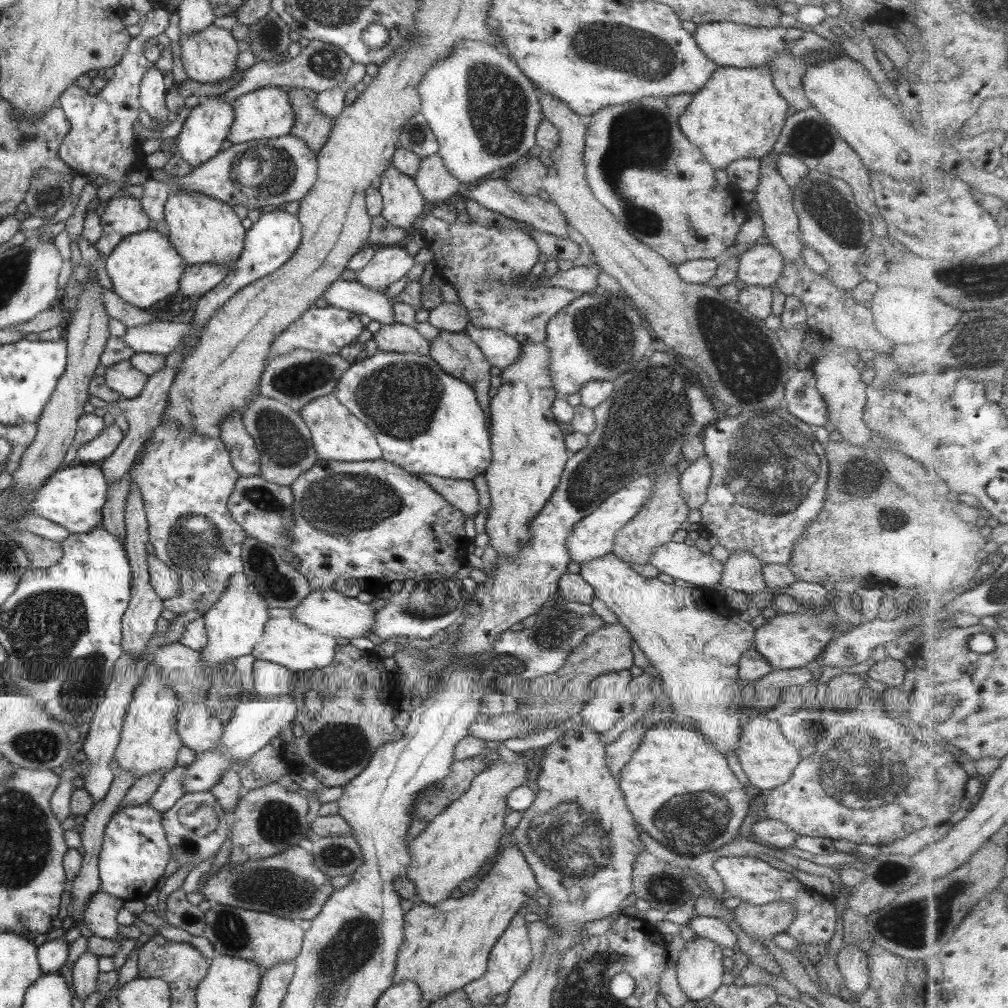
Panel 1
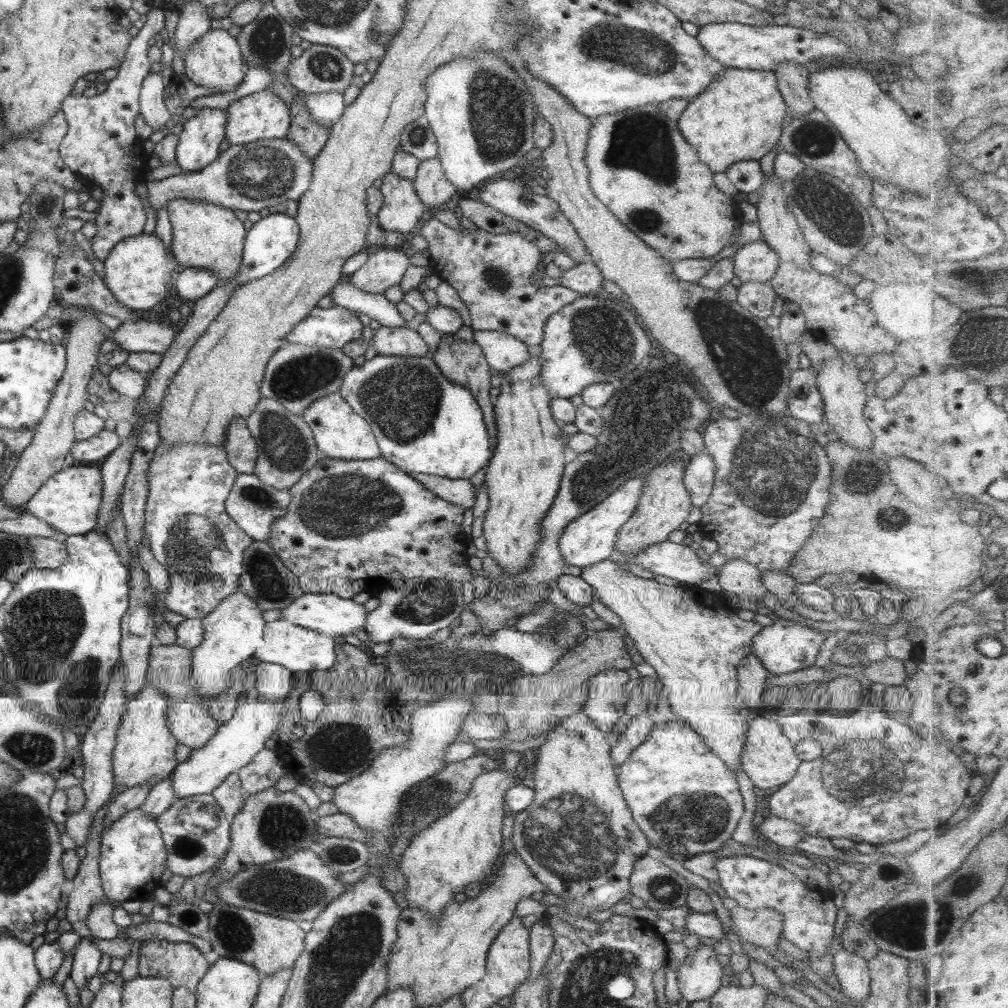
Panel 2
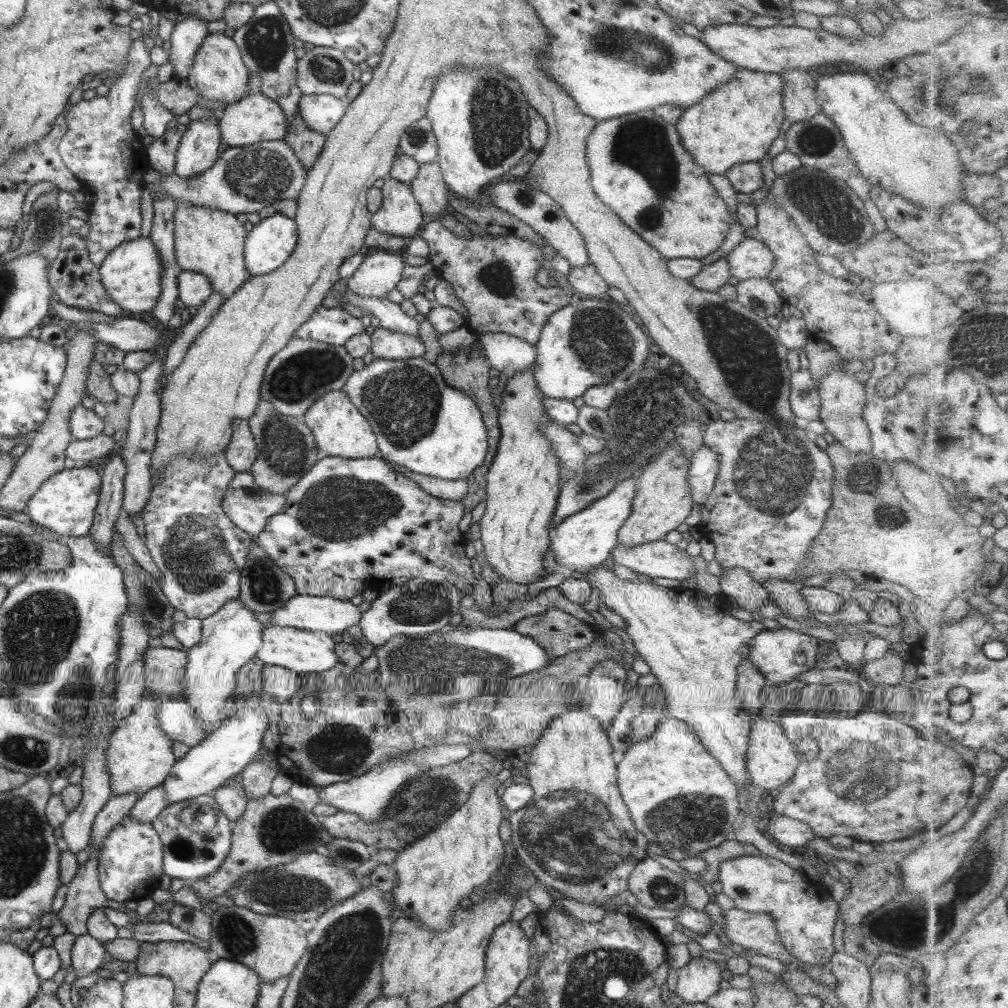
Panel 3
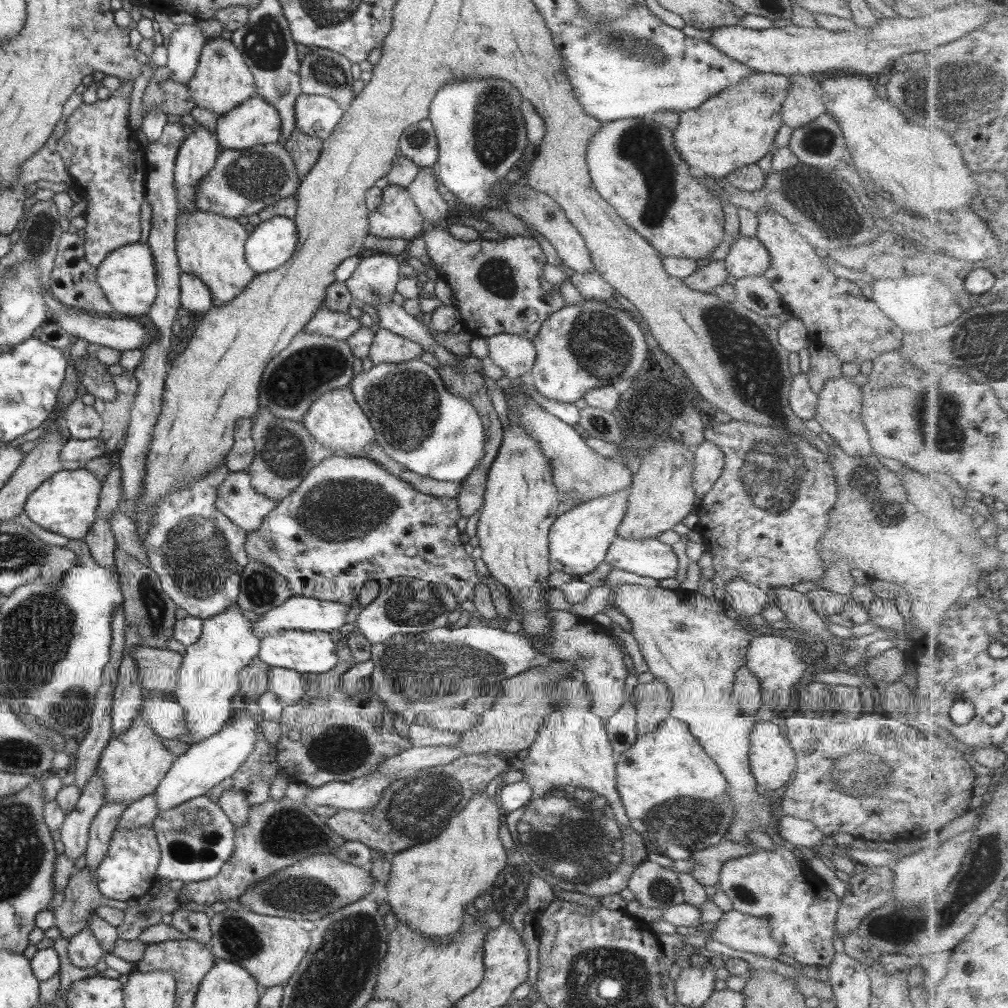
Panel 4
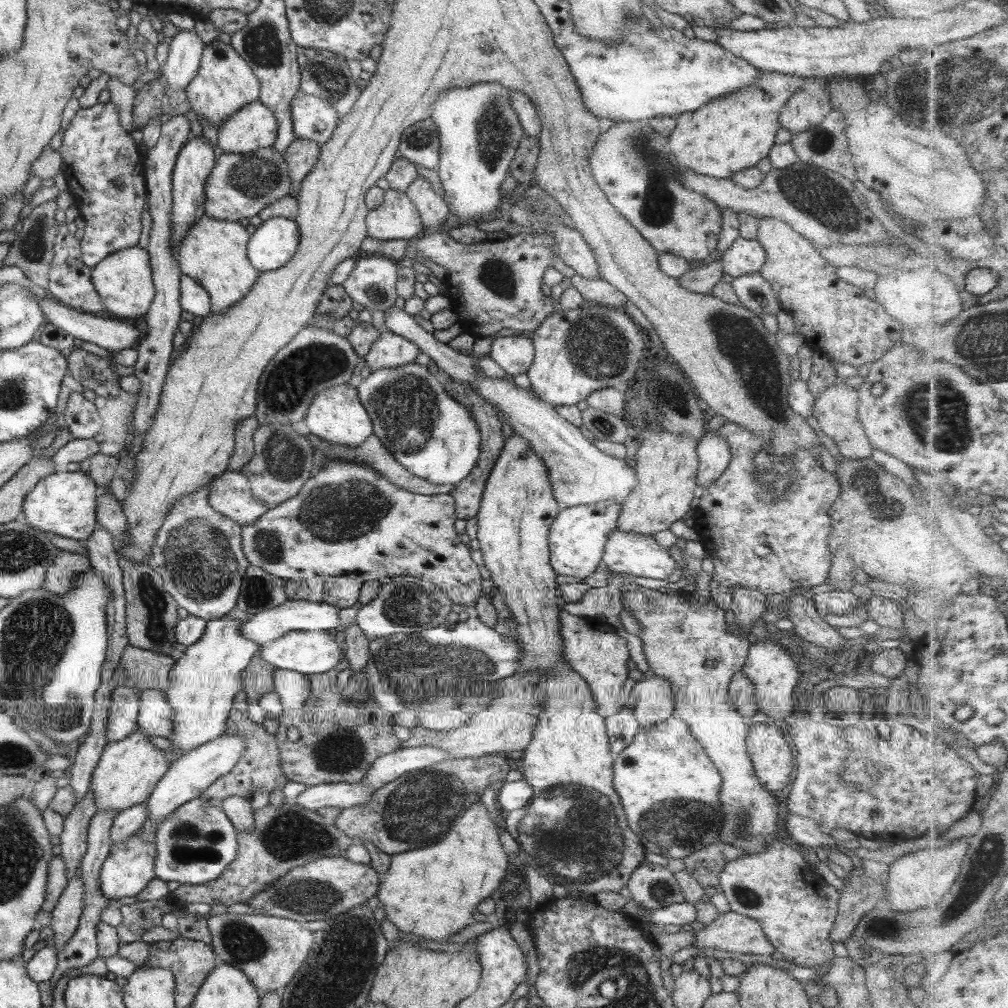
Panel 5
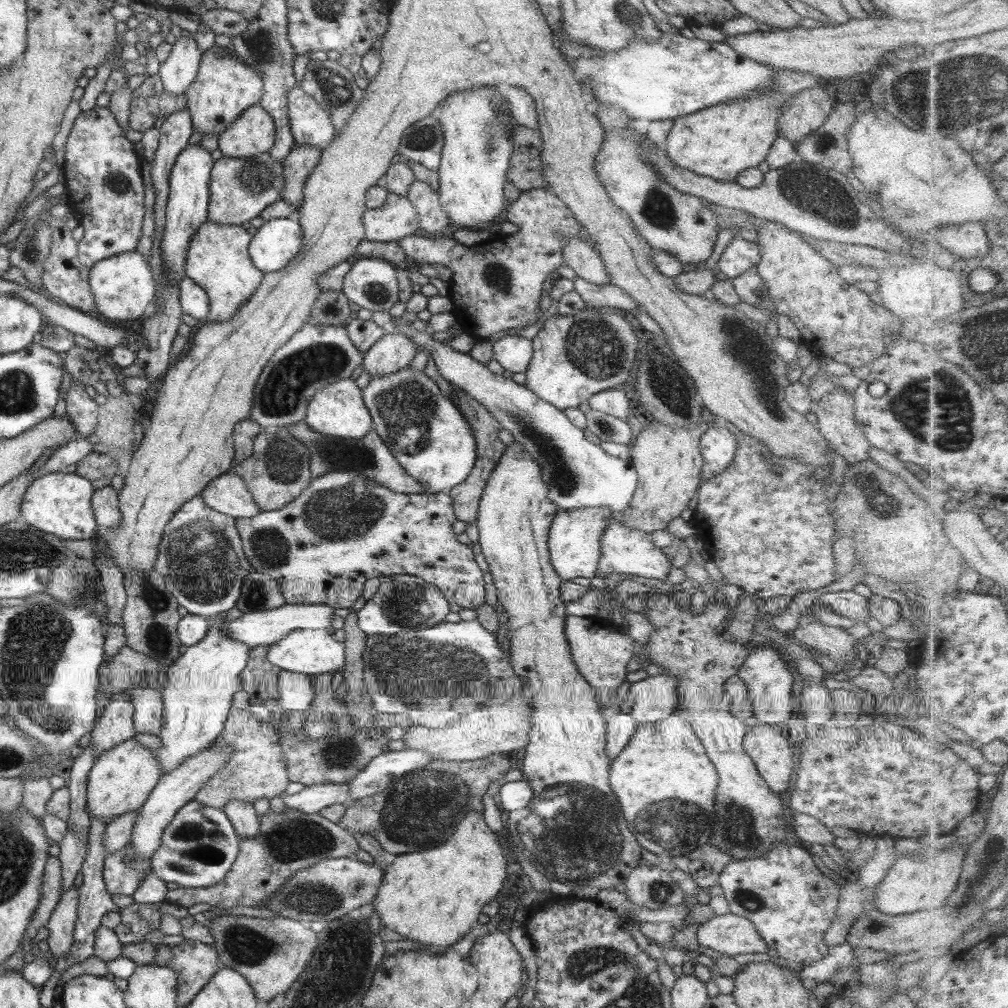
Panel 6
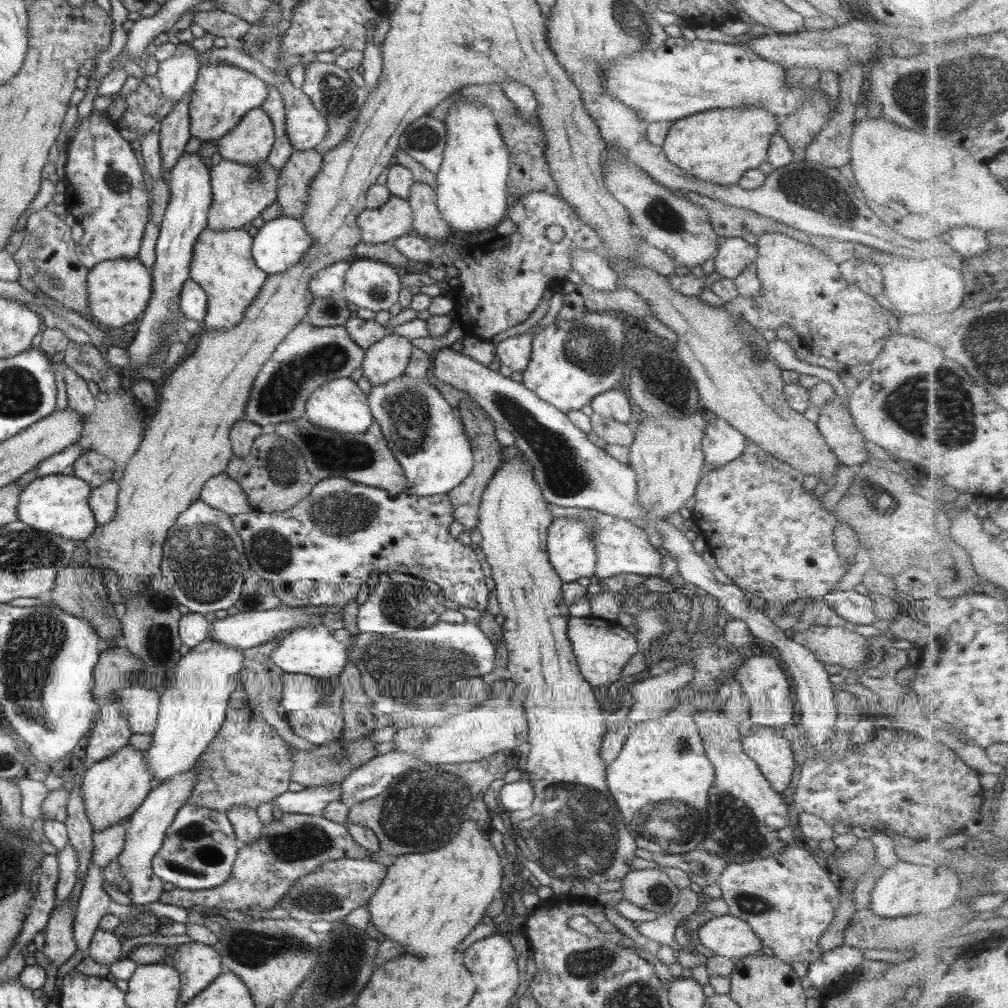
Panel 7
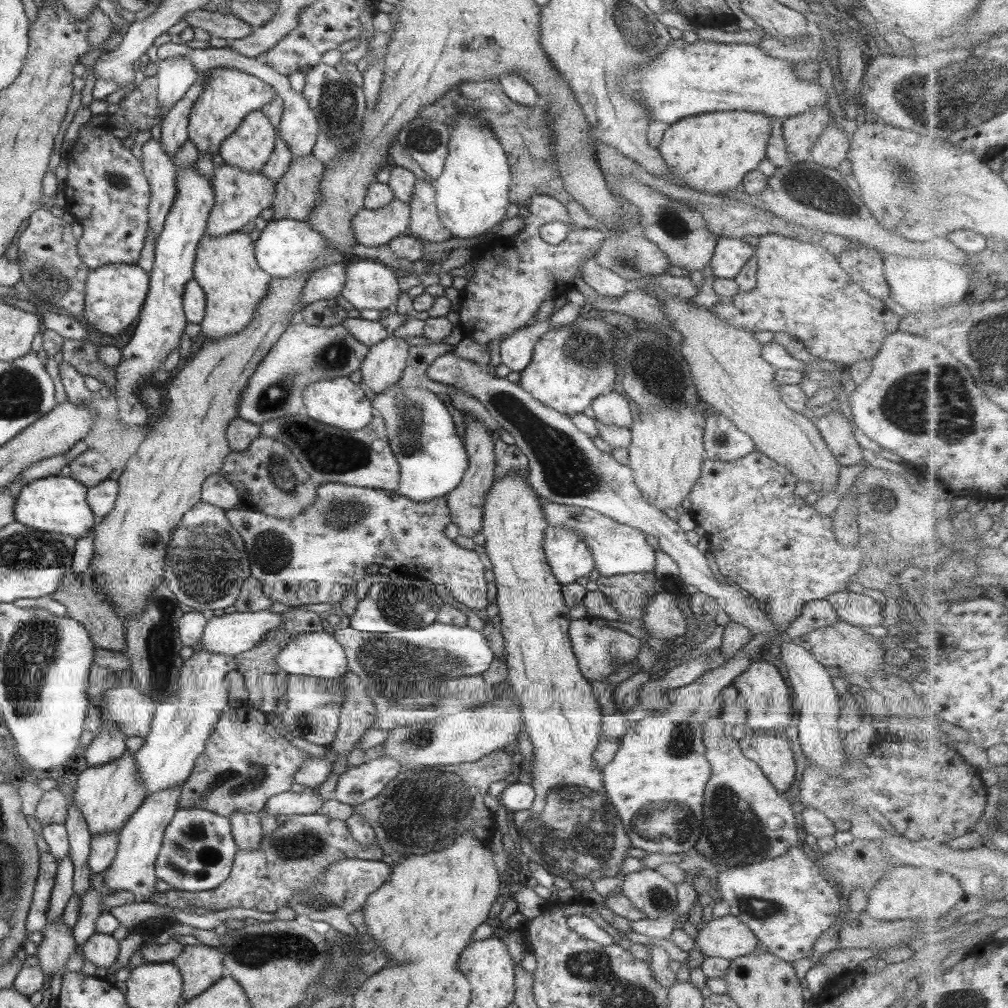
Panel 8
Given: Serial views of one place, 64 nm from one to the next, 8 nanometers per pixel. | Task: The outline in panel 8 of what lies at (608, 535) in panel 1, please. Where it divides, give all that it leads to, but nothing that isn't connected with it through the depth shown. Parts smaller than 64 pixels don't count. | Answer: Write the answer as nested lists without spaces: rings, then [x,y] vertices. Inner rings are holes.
[[[547,525],[543,535],[543,552],[551,574],[557,578],[560,585],[571,584],[580,576],[587,577],[594,568],[591,550],[585,546],[585,542],[581,542],[581,536],[567,526]]]

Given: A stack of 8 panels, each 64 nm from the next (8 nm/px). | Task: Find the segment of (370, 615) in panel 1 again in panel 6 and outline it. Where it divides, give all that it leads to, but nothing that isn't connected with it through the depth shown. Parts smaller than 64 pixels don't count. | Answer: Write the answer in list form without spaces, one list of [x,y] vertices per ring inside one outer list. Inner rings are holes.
[[[283,604],[279,608],[260,610],[241,614],[240,618],[225,622],[222,620],[220,630],[227,638],[245,644],[249,649],[261,648],[274,644],[293,630],[325,630],[330,626],[329,619],[333,614],[330,606],[323,604]]]

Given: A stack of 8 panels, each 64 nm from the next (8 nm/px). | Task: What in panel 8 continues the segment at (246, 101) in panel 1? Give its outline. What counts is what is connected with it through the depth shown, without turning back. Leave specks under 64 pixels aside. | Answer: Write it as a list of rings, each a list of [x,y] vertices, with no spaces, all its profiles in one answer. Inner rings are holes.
[[[253,110],[245,114],[230,136],[222,140],[218,155],[223,159],[224,164],[236,167],[239,171],[259,173],[272,154],[275,138],[269,119],[260,110]]]

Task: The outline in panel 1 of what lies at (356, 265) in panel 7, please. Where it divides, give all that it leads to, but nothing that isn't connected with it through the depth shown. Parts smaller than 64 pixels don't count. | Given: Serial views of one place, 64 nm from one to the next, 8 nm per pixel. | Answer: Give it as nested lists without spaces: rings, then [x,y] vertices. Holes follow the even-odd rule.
[[[402,245],[379,248],[364,268],[355,273],[355,281],[365,289],[382,292],[406,276],[414,264],[413,256]]]

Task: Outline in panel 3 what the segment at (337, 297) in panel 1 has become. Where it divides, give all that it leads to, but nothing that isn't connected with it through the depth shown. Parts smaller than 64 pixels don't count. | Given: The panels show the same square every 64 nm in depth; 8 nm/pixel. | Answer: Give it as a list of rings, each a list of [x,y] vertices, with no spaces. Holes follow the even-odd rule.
[[[346,288],[346,292],[343,293],[343,302],[358,306],[364,314],[375,316],[381,328],[419,338],[418,324],[415,319],[405,315],[398,304],[387,298],[363,298],[351,293]]]

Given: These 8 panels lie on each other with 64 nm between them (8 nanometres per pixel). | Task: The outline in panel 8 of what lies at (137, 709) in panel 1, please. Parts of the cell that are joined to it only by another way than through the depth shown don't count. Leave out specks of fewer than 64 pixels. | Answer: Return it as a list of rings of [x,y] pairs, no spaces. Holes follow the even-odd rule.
[[[127,750],[114,762],[82,768],[78,772],[72,794],[72,802],[81,812],[91,837],[105,832],[119,832],[144,798],[145,788],[139,784],[139,774],[135,773],[132,754]]]

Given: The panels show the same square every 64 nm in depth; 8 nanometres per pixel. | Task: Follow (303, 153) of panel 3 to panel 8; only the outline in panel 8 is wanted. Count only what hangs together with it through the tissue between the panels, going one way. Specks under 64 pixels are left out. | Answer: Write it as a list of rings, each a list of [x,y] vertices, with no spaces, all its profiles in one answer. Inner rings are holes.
[[[311,154],[294,158],[288,170],[274,186],[272,220],[290,219],[307,221],[310,211],[322,198],[318,190],[324,167]]]

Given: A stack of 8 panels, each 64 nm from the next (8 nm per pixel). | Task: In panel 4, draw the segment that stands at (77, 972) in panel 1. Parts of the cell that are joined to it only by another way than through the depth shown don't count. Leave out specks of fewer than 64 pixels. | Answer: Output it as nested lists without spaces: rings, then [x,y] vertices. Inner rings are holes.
[[[87,926],[68,940],[67,958],[75,967],[86,968],[91,971],[104,954],[91,929]]]

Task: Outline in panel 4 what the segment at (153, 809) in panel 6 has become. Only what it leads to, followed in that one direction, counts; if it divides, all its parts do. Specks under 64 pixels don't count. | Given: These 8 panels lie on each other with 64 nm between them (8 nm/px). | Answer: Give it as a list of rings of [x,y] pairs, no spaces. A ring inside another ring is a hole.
[[[246,709],[238,710],[235,713],[234,717],[221,726],[221,730],[217,730],[213,736],[209,736],[205,740],[189,745],[188,751],[175,758],[172,767],[165,773],[154,790],[158,812],[173,808],[181,802],[185,803],[196,796],[204,795],[213,786],[235,773],[247,759],[247,756],[253,751],[259,722]]]

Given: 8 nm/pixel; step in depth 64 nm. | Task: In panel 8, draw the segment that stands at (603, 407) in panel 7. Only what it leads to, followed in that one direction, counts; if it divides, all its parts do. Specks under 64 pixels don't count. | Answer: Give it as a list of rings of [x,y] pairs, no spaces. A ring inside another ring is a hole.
[[[610,389],[609,392],[594,398],[590,407],[600,424],[630,427],[633,407],[621,392]]]

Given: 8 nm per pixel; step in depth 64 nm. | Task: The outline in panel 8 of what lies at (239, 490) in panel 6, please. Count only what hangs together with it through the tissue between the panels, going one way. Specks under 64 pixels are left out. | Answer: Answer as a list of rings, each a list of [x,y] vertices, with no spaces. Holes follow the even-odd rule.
[[[218,473],[208,476],[200,490],[200,500],[215,505],[223,510],[243,508],[237,489],[233,488],[233,484],[229,484],[223,476]]]

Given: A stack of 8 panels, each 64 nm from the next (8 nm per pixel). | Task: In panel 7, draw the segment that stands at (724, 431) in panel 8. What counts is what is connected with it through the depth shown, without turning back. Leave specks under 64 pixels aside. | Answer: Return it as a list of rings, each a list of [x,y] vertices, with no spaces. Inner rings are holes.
[[[707,416],[706,428],[701,442],[703,470],[721,467],[731,460],[735,460],[743,450],[745,450],[745,437],[722,418]]]

